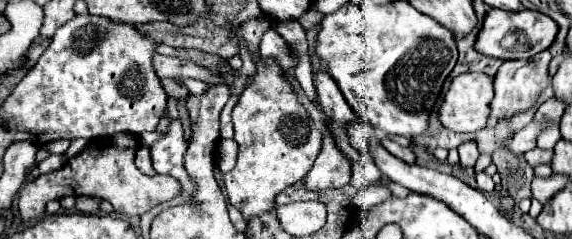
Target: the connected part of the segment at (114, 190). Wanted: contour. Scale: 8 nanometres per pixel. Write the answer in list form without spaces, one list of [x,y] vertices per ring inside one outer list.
[[[117,133],[113,137],[99,137],[87,143],[87,147],[71,157],[61,169],[39,175],[37,179],[25,183],[19,195],[19,217],[23,223],[31,223],[45,215],[45,205],[49,201],[61,201],[63,197],[95,195],[109,201],[115,213],[133,217],[143,215],[151,207],[177,197],[179,181],[168,175],[147,176],[135,167],[135,153],[139,141],[135,133]]]

